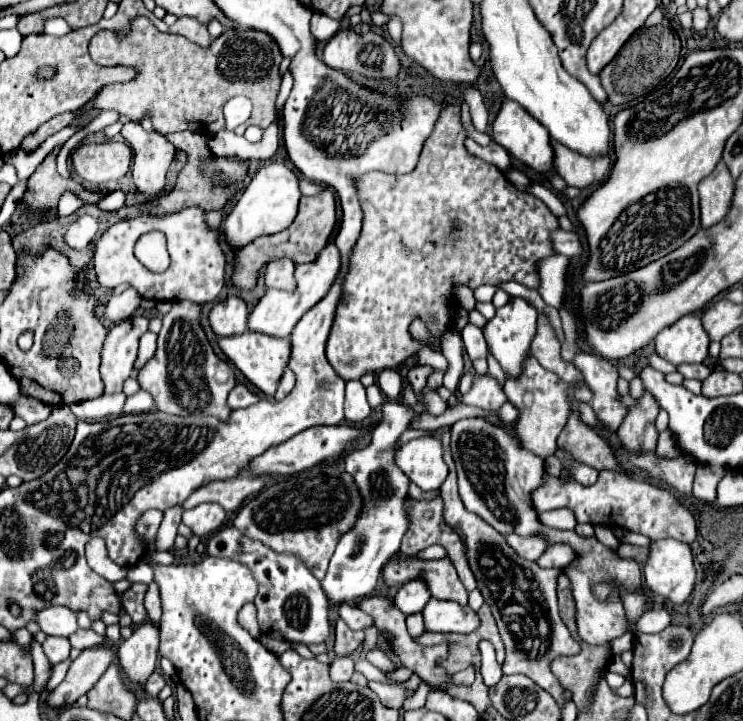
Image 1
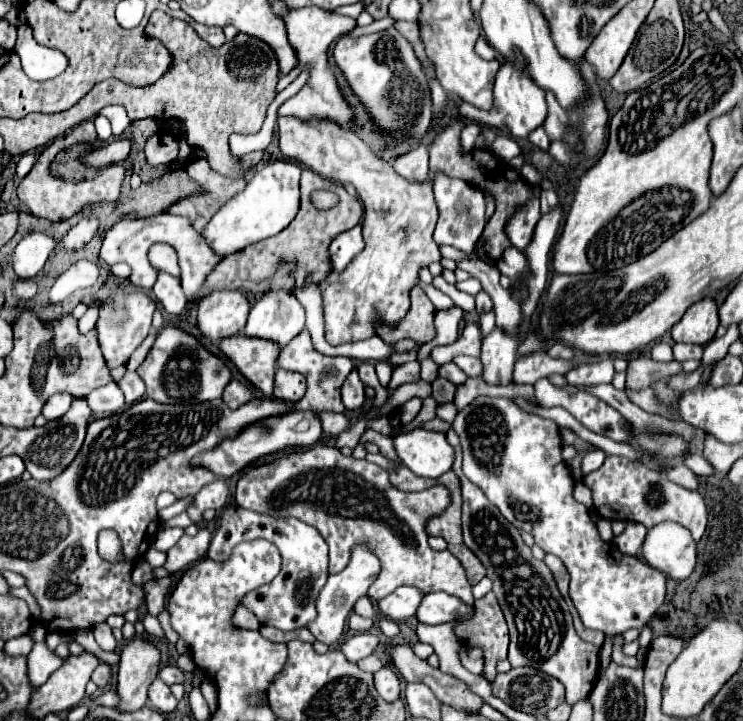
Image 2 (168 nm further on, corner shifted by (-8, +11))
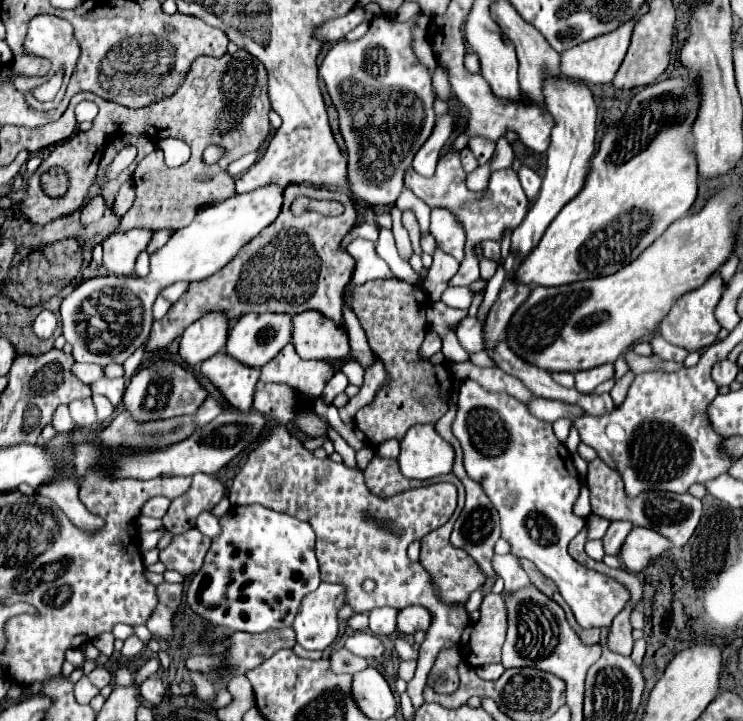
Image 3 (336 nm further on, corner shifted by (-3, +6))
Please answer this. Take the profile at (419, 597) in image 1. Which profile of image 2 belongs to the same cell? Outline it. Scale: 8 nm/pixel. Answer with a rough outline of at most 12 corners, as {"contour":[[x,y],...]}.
{"contour":[[397,588],[377,600],[377,612],[393,622],[415,616],[423,592]]}

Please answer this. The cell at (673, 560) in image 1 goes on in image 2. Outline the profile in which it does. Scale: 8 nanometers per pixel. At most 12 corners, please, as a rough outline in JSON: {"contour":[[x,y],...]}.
{"contour":[[665,522],[647,532],[641,556],[685,580],[697,550],[687,528]]}

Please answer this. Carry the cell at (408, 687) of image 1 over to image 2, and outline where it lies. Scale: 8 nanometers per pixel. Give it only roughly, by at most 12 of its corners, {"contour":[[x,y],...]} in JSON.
{"contour":[[392,668],[373,674],[377,692],[385,702],[399,698],[399,678]]}

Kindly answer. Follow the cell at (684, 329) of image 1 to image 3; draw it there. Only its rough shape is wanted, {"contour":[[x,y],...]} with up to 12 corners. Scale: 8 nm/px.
{"contour":[[714,273],[680,297],[660,323],[672,345],[698,351],[716,341],[714,307],[724,281]]}

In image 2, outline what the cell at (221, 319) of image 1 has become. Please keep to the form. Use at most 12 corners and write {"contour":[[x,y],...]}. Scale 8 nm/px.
{"contour":[[213,292],[197,306],[209,342],[241,334],[249,314],[243,292]]}

